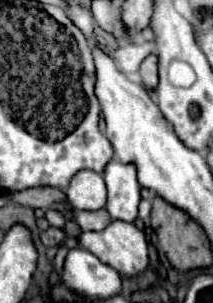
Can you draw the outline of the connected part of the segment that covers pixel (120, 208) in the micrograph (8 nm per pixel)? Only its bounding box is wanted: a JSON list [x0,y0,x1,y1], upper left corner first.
[103,159,141,221]

